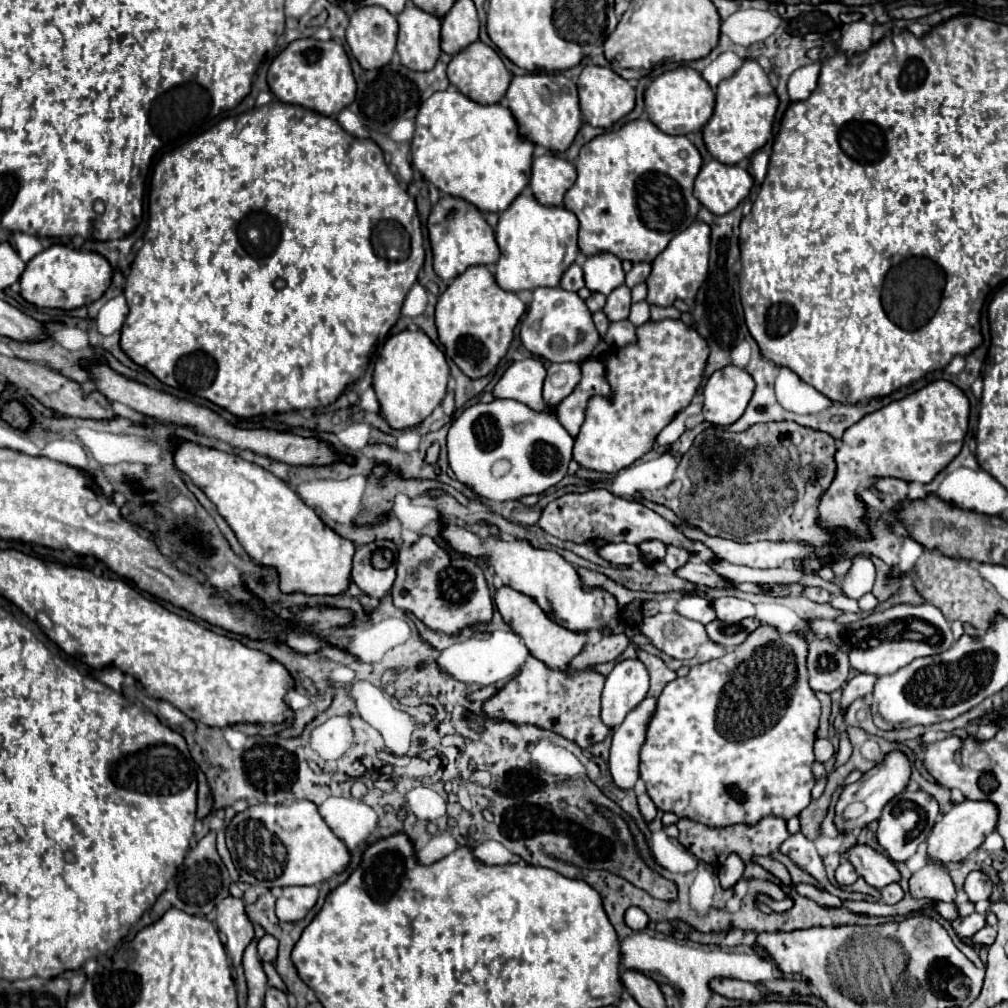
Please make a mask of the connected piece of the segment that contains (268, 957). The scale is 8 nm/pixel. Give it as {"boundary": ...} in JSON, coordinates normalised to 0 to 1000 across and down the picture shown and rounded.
{"boundary":[[[263,928],[261,932],[257,932],[257,949],[259,953],[265,953],[265,955],[273,955],[275,951],[275,943],[277,943],[277,934],[271,930],[271,928]]]}

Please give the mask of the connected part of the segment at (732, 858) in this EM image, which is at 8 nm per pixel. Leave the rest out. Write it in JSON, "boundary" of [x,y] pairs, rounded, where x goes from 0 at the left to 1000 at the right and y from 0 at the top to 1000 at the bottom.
{"boundary":[[[723,848],[721,854],[717,856],[715,864],[713,864],[715,880],[717,882],[725,882],[737,870],[737,864],[739,864],[739,856],[731,848]]]}

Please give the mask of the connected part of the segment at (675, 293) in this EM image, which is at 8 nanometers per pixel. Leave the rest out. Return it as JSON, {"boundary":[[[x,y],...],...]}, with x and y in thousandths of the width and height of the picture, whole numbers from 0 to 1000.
{"boundary":[[[689,219],[686,225],[670,233],[662,247],[648,259],[646,273],[642,275],[642,301],[652,305],[666,305],[672,297],[689,295],[703,269],[703,223]]]}

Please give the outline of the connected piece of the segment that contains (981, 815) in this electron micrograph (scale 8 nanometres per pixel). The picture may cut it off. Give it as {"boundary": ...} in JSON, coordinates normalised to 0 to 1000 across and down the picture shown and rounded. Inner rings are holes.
{"boundary":[[[955,795],[947,799],[941,807],[934,811],[932,816],[924,822],[924,828],[920,832],[920,850],[928,856],[953,856],[961,846],[965,846],[977,830],[987,822],[989,818],[989,803],[981,795]]]}

